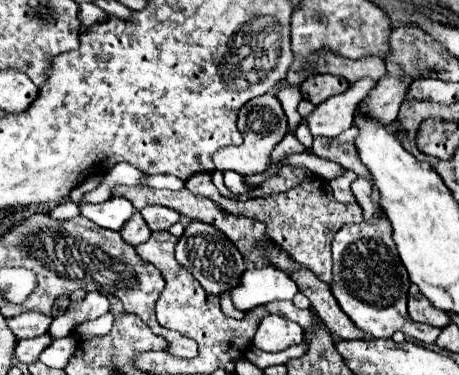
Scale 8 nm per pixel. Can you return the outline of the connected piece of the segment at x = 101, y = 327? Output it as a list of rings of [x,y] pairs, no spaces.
[[[107,312],[107,314],[105,314],[103,318],[99,318],[99,320],[81,324],[81,326],[77,328],[77,334],[79,334],[79,338],[83,338],[83,340],[95,338],[95,336],[105,336],[105,334],[109,334],[109,330],[111,330],[111,326],[113,326],[113,320],[115,320],[113,312]]]

